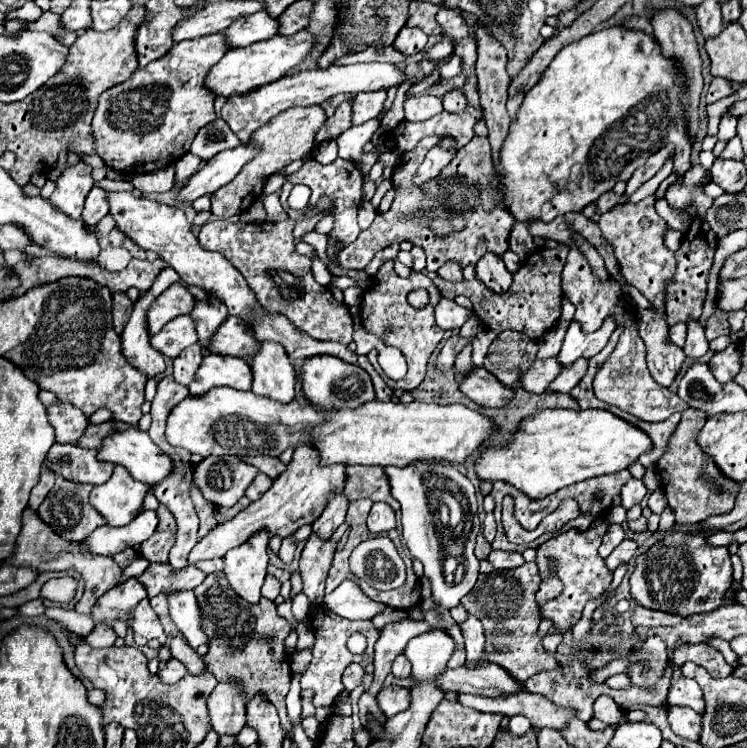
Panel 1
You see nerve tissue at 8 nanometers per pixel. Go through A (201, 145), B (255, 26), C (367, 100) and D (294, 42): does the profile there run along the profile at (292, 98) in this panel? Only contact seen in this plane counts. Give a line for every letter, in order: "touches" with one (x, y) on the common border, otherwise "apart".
A: touches (231, 129)
B: apart
C: touches (371, 91)
D: touches (262, 85)

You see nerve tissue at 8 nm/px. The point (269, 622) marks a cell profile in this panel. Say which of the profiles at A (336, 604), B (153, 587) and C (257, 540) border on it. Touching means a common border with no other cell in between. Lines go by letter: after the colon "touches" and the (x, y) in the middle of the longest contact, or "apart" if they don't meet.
A: apart
B: touches (200, 582)
C: touches (236, 592)

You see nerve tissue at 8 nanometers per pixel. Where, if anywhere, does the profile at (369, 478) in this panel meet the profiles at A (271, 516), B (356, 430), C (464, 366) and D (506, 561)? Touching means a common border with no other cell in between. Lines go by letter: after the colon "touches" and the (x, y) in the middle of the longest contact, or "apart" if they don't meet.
A: touches (347, 478)
B: touches (367, 464)
C: apart
D: apart

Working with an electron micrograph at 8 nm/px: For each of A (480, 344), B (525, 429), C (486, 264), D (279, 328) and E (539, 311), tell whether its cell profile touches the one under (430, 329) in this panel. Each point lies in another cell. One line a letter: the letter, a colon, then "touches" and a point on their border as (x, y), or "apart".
A: apart
B: apart
C: apart
D: touches (378, 373)
E: touches (437, 287)

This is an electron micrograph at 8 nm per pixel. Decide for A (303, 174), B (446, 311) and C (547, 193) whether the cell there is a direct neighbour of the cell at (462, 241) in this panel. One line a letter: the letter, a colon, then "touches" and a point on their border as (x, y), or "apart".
A: touches (354, 240)
B: apart
C: touches (503, 194)

